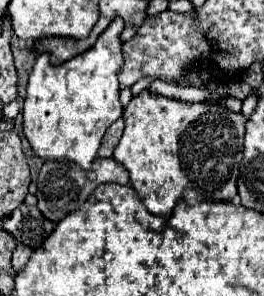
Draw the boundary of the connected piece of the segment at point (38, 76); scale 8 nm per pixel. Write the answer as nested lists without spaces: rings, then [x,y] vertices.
[[[121,16],[113,18],[93,48],[57,66],[51,64],[49,52],[37,56],[23,102],[23,132],[33,152],[43,160],[77,162],[83,170],[91,168],[105,130],[123,112],[117,80],[123,62],[123,28],[125,20]]]

